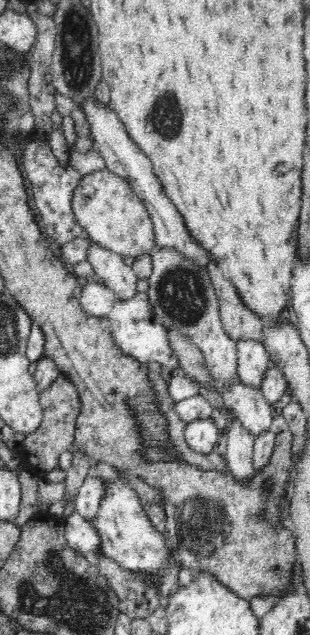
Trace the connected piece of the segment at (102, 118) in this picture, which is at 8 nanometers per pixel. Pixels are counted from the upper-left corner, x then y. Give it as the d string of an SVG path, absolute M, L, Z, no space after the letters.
M96 97L87 98L81 109L87 118L87 128L94 137L94 146L102 155L106 168L125 178L132 187L134 194L142 201L153 222L155 248L173 248L194 265L208 266L208 256L200 250L200 245L189 235L182 215L172 201L165 195L159 178L154 174L151 160L141 151L129 137L124 124L119 120L116 111L109 105L100 103Z

